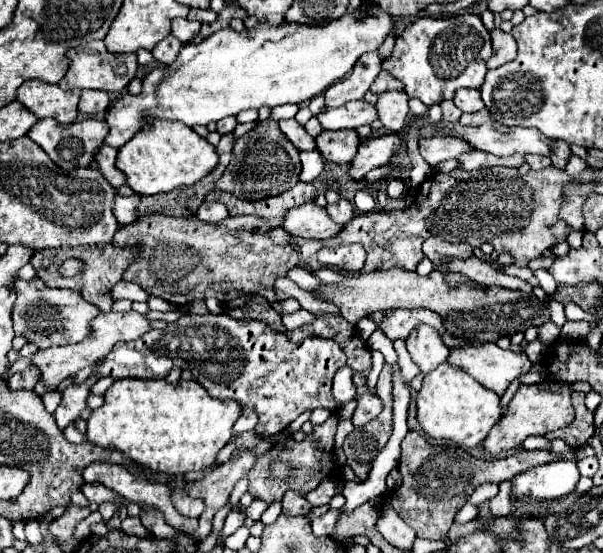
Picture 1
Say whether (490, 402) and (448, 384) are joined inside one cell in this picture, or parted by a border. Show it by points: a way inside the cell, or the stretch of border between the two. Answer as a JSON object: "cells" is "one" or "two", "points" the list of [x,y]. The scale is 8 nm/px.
{"cells":"one","points":[[468,395]]}

